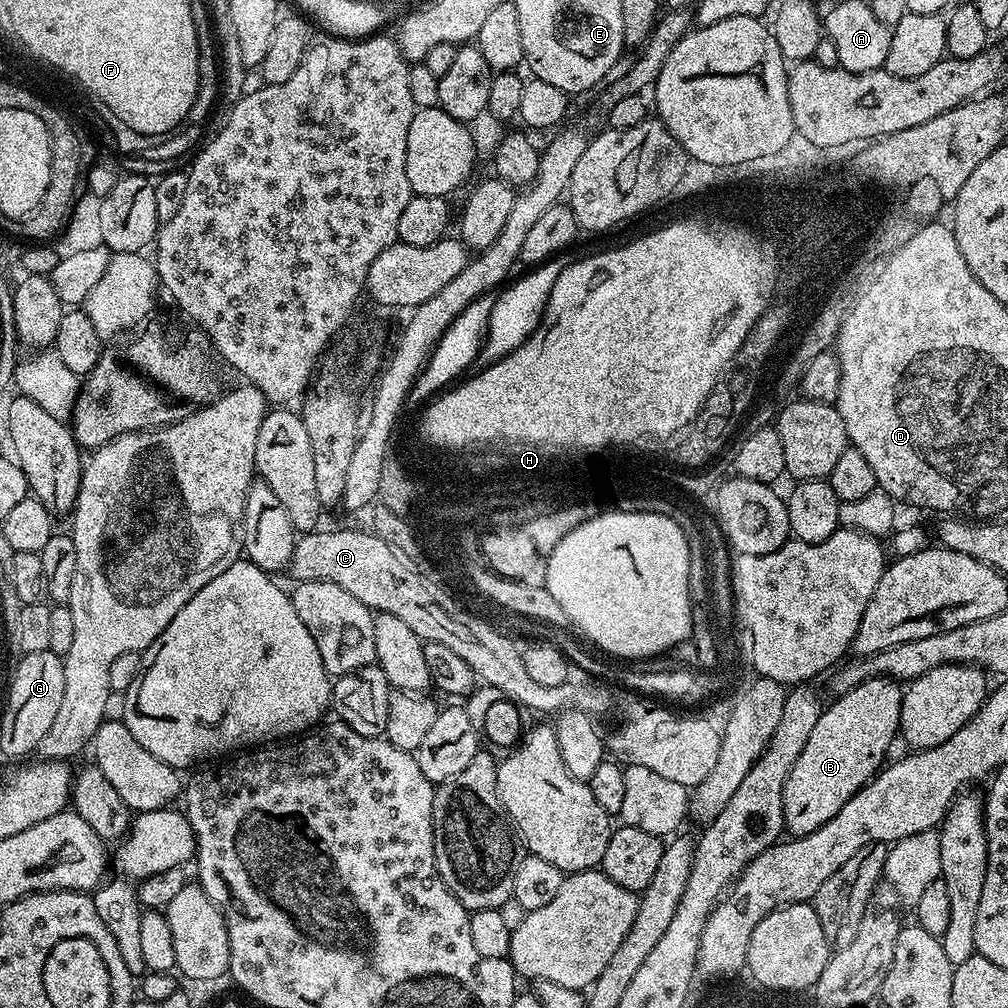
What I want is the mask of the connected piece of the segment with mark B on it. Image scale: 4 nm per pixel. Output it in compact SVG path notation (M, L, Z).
M873 676L854 690L839 693L836 701L825 707L784 783L784 827L793 837L810 834L830 822L854 798L856 791L884 767L892 743L898 740L903 697L904 688L897 681L887 676Z

